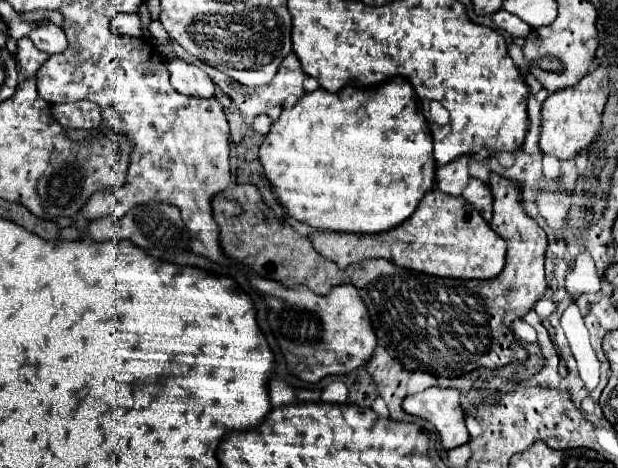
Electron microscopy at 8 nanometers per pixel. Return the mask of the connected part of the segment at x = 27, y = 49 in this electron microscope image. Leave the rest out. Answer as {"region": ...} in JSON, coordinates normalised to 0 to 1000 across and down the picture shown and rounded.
{"region":[[[36,81],[36,85],[29,90],[29,111],[26,111],[26,120],[29,120],[29,137],[32,137],[36,162],[45,167],[45,162],[55,162],[55,158],[61,154],[61,145],[78,128],[81,115],[55,103],[55,94],[52,94],[45,81]]]}

